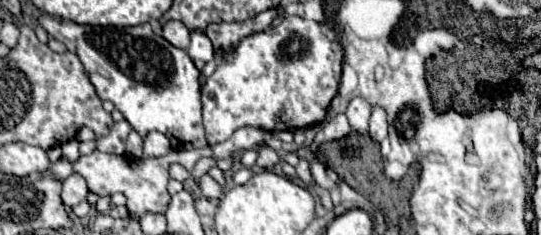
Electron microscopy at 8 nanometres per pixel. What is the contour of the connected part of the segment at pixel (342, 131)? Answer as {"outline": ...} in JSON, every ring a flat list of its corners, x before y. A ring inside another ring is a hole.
{"outline":[[344,113,336,115,334,119,322,123,322,129,318,133,320,141,334,141,334,139,342,139,350,133,350,125,348,125,348,119]]}

